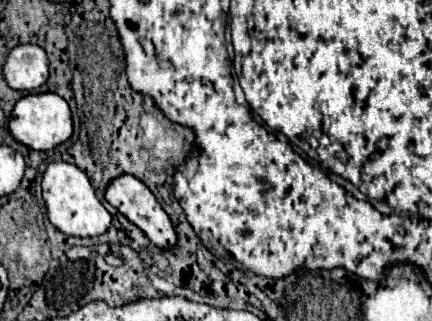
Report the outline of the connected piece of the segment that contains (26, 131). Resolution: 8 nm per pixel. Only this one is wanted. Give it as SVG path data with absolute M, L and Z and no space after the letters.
M53 92L23 96L13 106L11 120L9 120L9 132L17 142L21 142L21 144L25 144L25 146L29 146L33 150L51 150L57 144L65 142L73 132L69 104L61 96L57 96Z

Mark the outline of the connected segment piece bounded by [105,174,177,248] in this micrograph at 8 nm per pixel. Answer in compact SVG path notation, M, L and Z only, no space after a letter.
M121 174L115 180L111 180L107 190L105 190L105 200L109 204L113 204L127 220L131 220L135 226L139 226L155 246L159 246L159 248L173 248L175 246L177 236L175 236L175 230L173 230L173 224L171 224L169 216L161 208L161 204L153 196L153 192L141 180L137 180L135 176Z

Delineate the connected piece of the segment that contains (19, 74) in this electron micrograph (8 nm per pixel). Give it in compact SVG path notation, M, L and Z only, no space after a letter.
M35 44L15 46L3 64L3 76L13 90L39 88L49 76L45 50Z

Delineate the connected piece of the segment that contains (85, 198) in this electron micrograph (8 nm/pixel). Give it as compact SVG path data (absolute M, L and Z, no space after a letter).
M51 162L43 174L43 200L53 226L71 236L99 236L111 224L111 214L97 200L87 174L69 162Z

